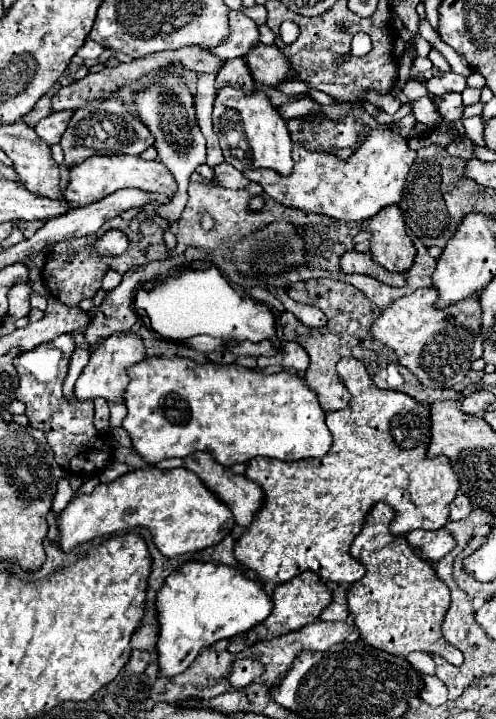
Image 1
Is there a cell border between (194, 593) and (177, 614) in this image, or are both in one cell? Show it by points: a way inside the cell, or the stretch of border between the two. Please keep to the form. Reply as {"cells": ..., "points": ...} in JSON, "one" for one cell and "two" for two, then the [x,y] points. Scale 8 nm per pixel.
{"cells":"one","points":[[183,603]]}

